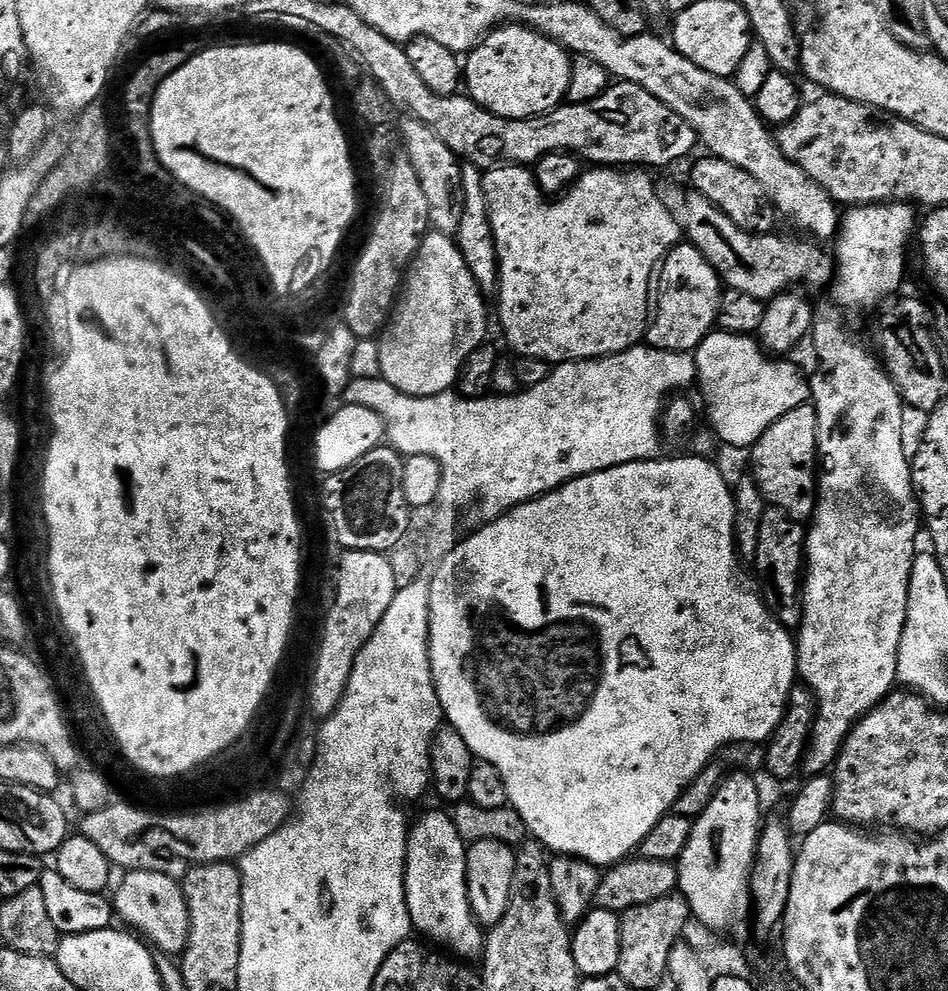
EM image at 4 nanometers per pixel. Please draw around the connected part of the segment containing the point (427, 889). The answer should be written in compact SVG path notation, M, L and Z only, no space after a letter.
M447 811L422 813L416 821L411 821L408 829L404 893L413 929L417 933L421 932L421 937L429 936L424 938L433 945L441 944L436 945L441 949L449 948L444 949L449 953L457 952L452 953L457 957L479 957L484 951L485 933L473 916L468 902L468 888L465 886L466 856L466 842L458 834Z

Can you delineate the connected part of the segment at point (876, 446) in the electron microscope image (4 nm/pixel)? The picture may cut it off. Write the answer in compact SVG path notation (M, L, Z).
M824 308L815 313L810 333L810 344L816 351L816 360L820 365L816 373L810 376L810 402L816 408L818 434L816 446L818 456L818 491L816 493L816 508L813 509L810 523L806 528L804 554L806 567L802 573L802 607L798 617L798 629L794 636L796 670L803 687L807 688L814 701L814 719L810 739L802 757L802 768L808 774L824 774L833 767L835 756L839 752L845 737L852 731L853 724L865 715L873 706L879 705L889 692L897 687L896 671L898 670L898 646L904 633L904 623L908 620L908 583L912 573L912 561L918 555L916 549L916 535L922 532L922 517L920 515L920 501L912 491L912 465L909 457L904 457L904 412L906 405L900 399L900 390L896 383L888 377L881 361L875 355L868 356L868 352L848 333L844 325L844 316L836 308Z

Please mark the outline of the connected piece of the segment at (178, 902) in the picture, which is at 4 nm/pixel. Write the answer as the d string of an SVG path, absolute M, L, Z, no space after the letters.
M150 870L125 871L114 895L114 912L125 920L157 953L179 957L190 934L190 912L186 906L184 889L175 876L158 874Z

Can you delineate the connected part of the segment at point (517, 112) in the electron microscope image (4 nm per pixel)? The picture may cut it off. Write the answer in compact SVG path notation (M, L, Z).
M501 26L488 33L462 64L467 95L502 118L525 120L565 103L570 86L572 56L550 37L523 26Z

